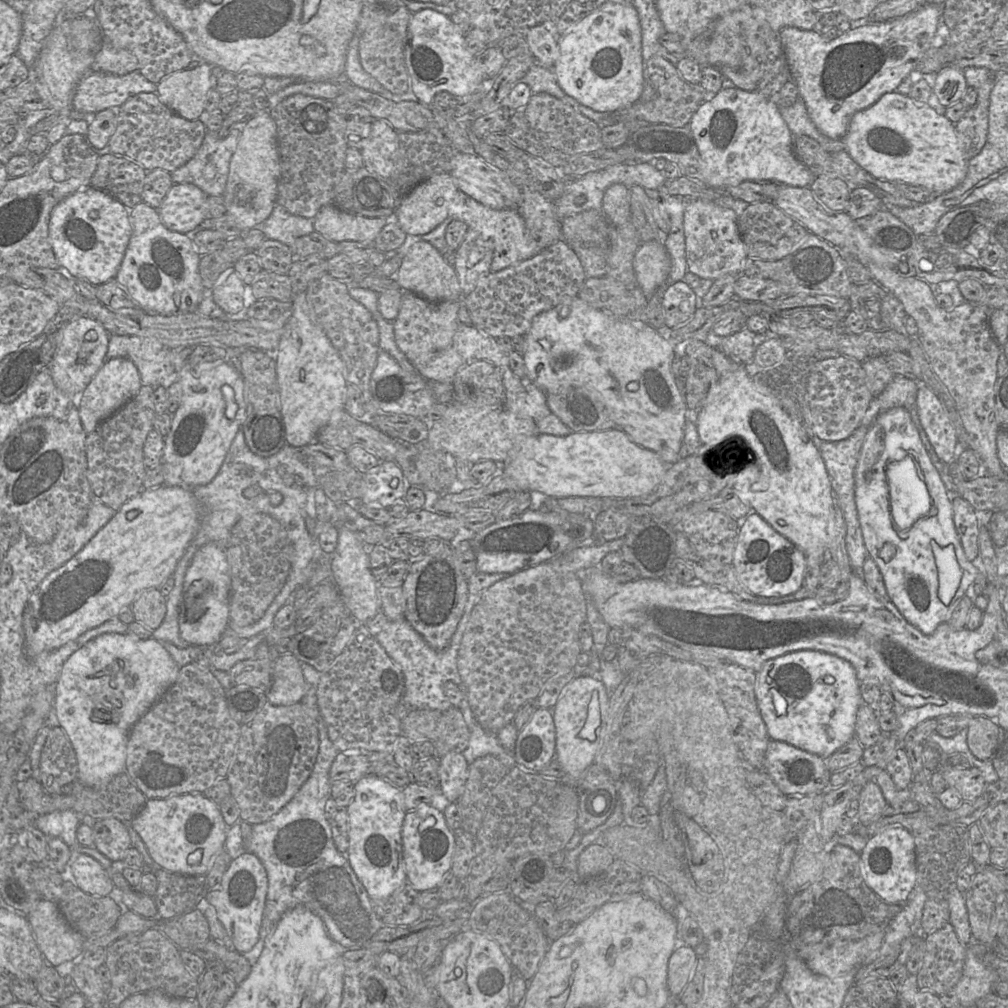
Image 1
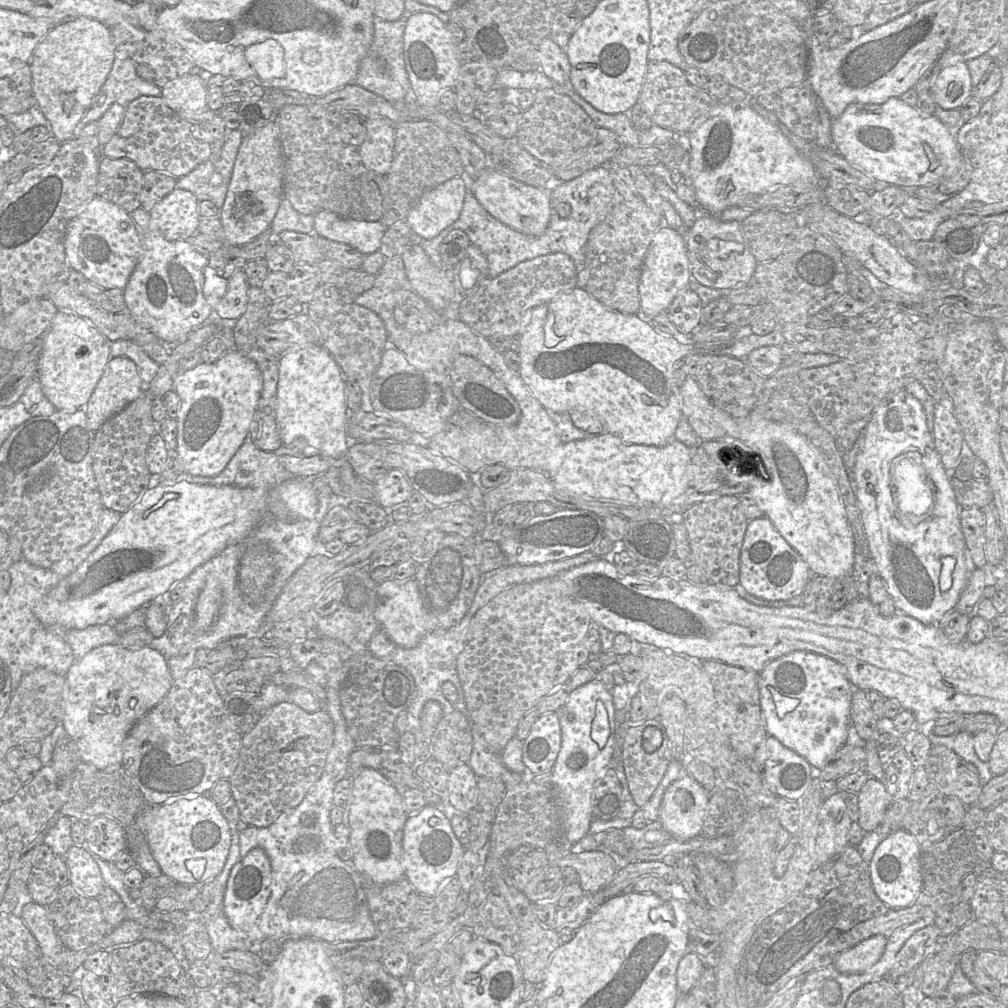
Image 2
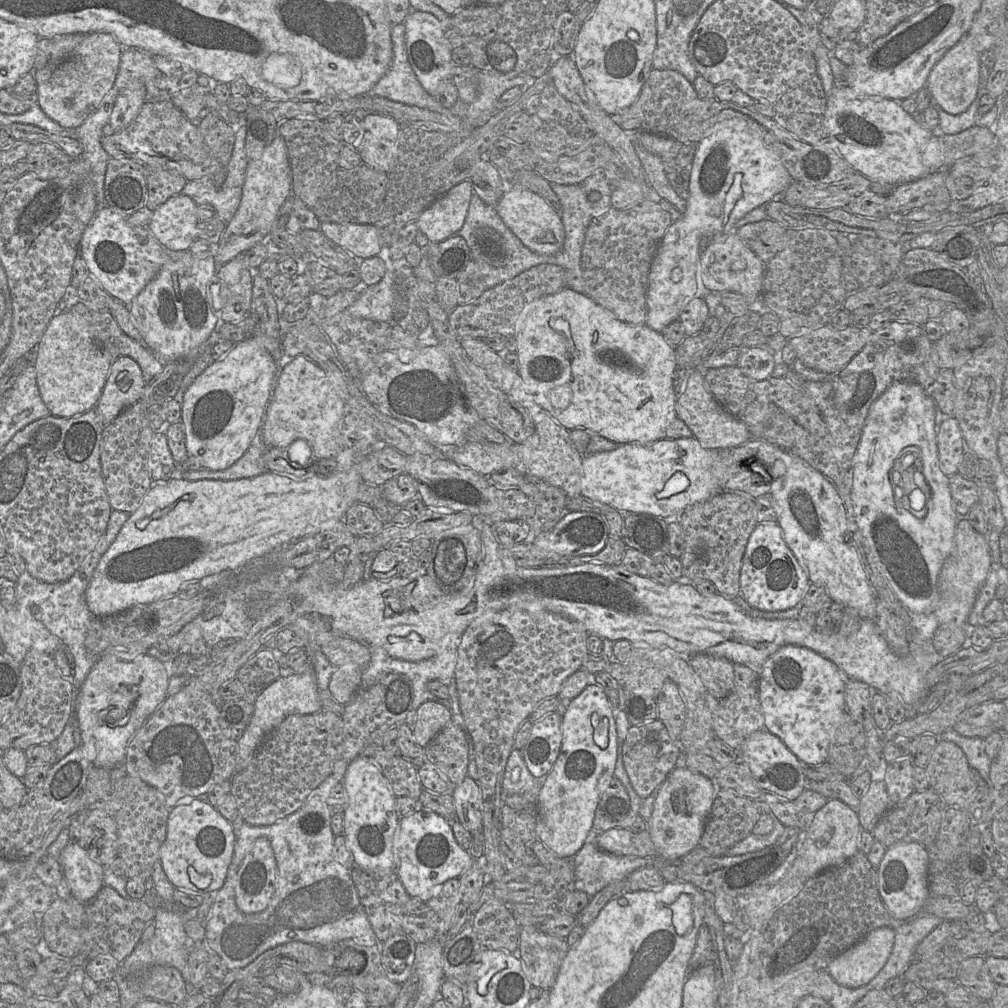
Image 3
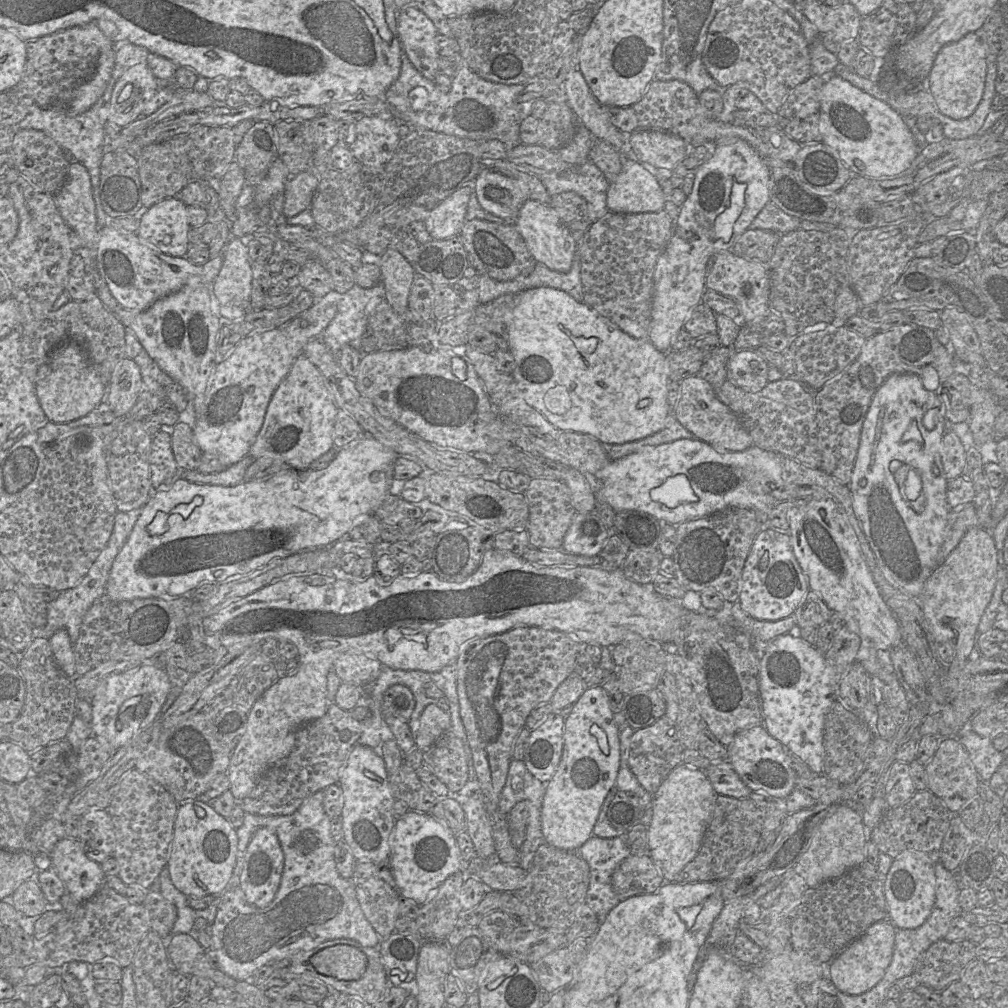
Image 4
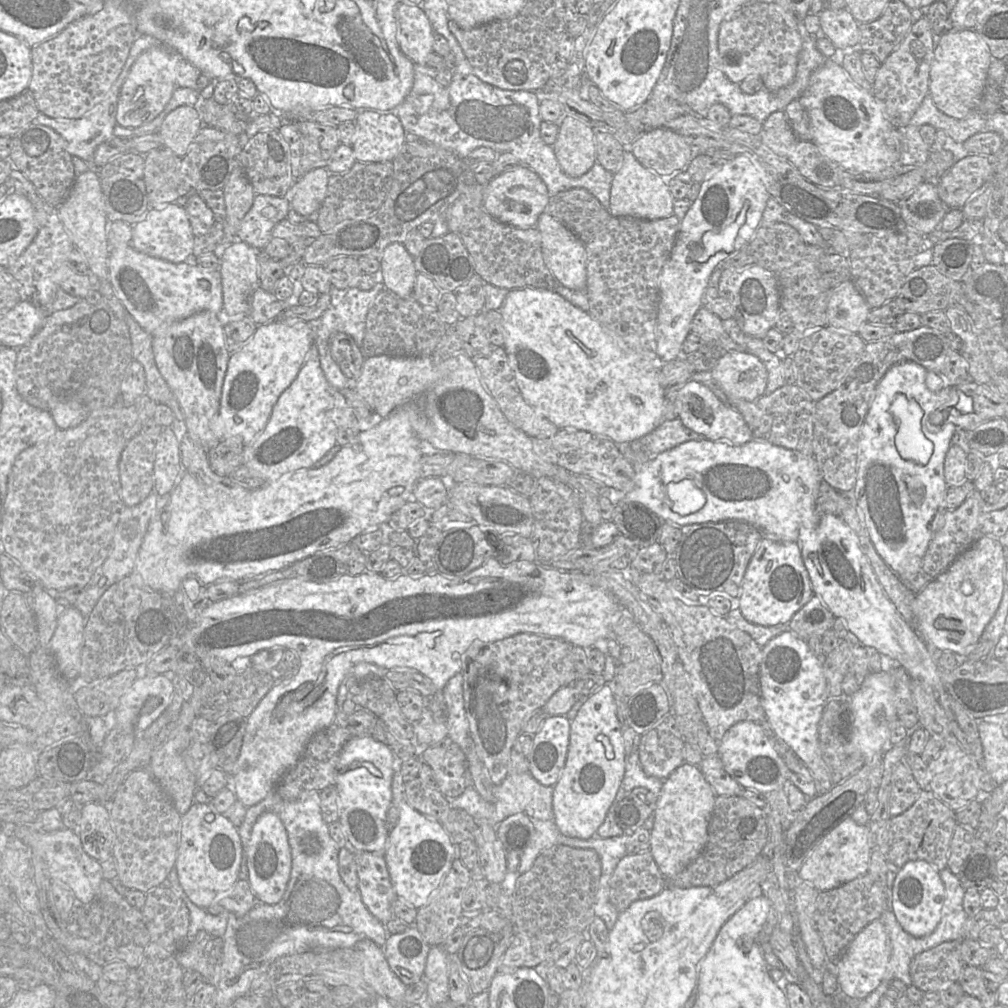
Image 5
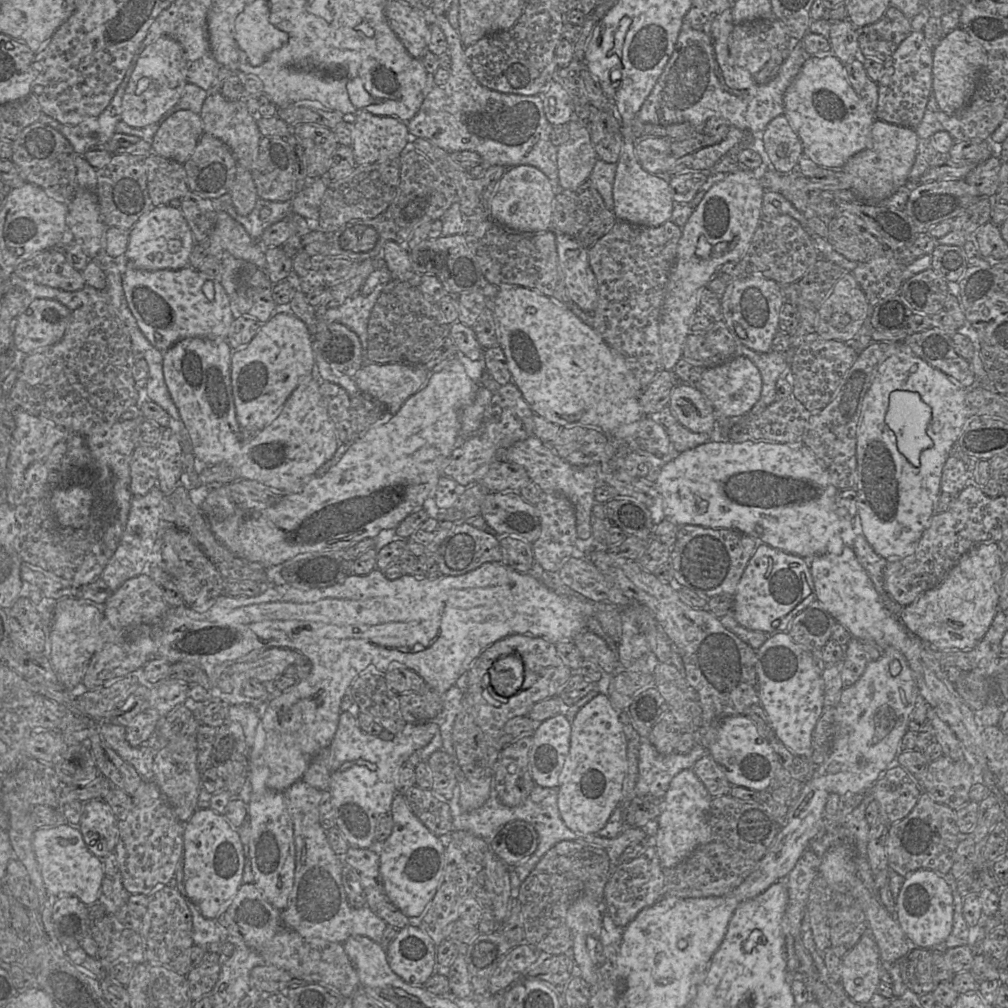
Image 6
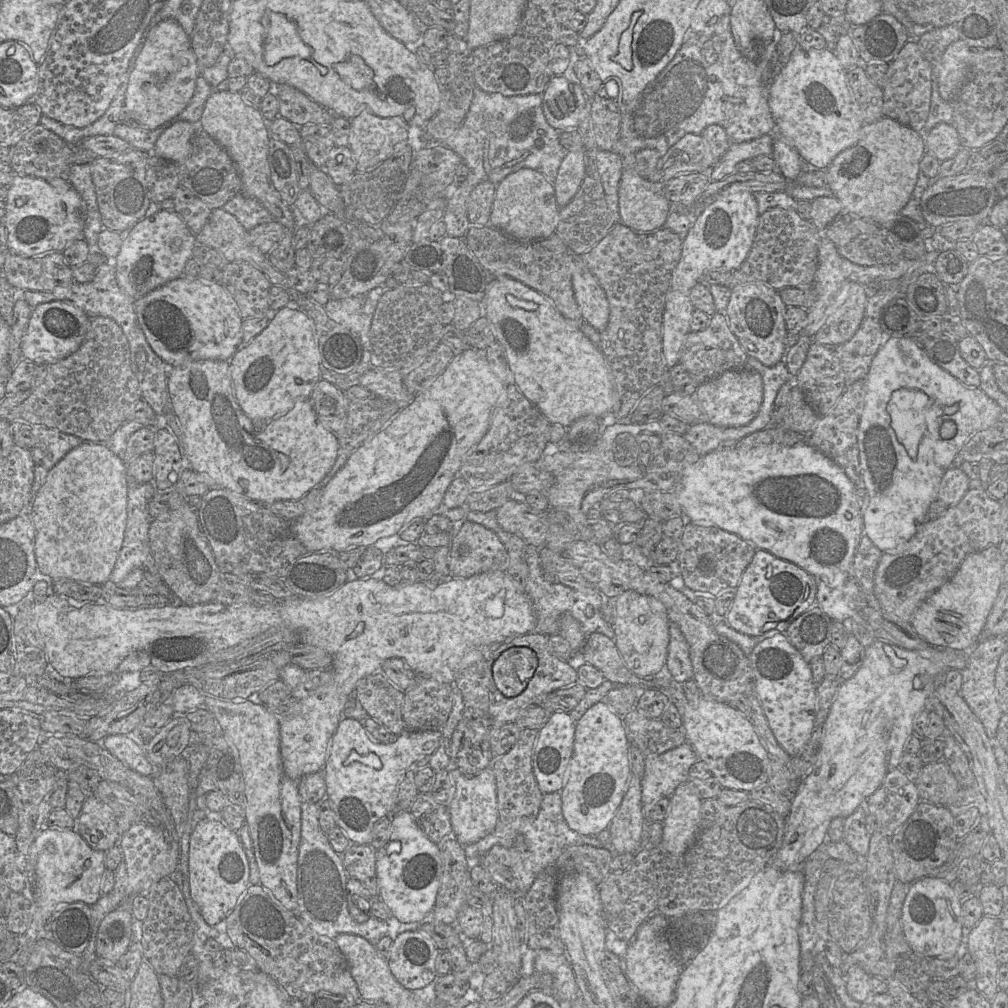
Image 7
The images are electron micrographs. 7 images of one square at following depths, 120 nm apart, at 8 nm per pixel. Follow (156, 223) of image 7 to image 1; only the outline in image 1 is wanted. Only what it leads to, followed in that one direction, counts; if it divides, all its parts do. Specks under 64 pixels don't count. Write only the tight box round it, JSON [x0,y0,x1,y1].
[156,184,210,234]

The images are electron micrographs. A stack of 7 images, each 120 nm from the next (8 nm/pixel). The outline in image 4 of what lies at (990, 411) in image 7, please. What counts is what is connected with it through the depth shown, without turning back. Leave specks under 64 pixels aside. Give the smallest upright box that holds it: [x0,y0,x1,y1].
[848,373,952,598]

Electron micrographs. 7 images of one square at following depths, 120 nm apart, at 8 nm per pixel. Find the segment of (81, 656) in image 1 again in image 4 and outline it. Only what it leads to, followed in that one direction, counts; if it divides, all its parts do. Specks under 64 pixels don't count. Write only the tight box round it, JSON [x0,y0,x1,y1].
[90,663,170,749]

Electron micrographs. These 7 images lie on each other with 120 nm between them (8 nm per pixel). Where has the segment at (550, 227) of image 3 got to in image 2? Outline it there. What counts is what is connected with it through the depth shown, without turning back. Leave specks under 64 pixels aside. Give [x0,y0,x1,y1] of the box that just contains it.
[469,167,552,237]

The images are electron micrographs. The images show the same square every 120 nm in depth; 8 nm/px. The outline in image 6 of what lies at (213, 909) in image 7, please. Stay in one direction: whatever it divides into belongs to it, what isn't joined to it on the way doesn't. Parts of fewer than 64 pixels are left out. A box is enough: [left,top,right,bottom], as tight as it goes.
[182,808,244,920]

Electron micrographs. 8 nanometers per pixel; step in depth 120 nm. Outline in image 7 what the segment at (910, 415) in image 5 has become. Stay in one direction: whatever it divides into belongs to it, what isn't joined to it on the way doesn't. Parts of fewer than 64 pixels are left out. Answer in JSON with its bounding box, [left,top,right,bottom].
[887,388,929,459]

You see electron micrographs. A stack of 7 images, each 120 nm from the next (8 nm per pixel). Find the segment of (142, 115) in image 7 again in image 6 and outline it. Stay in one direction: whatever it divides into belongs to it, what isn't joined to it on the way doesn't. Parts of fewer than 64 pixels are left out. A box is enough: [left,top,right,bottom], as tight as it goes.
[121,37,187,128]

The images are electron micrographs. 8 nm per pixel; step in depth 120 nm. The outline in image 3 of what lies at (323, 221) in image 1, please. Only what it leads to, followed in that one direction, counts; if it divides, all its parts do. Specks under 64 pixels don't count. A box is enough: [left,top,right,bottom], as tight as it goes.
[320,222,382,259]

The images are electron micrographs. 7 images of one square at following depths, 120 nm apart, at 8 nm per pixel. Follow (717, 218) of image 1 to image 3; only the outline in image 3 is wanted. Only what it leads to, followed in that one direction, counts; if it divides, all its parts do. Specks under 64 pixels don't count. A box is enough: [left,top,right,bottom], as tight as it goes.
[700,230,765,306]

